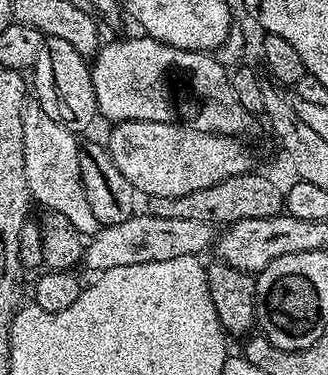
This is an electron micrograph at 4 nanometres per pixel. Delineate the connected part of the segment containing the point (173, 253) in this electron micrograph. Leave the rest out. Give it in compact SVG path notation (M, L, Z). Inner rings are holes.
M137 212L122 224L100 227L98 233L92 235L84 247L82 265L86 265L95 274L108 271L109 268L129 267L132 264L145 264L161 260L173 260L179 256L200 255L205 248L210 249L217 236L212 223L201 220L174 219L172 217L157 217L150 212Z

